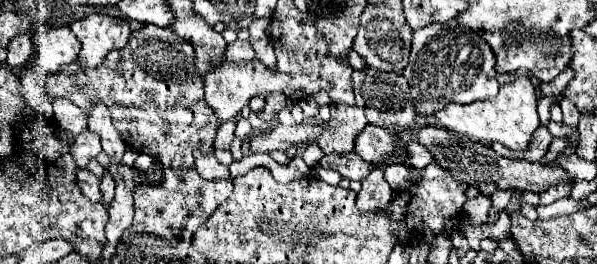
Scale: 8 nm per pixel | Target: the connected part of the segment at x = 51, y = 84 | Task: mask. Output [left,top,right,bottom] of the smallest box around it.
[46,24,220,168]

